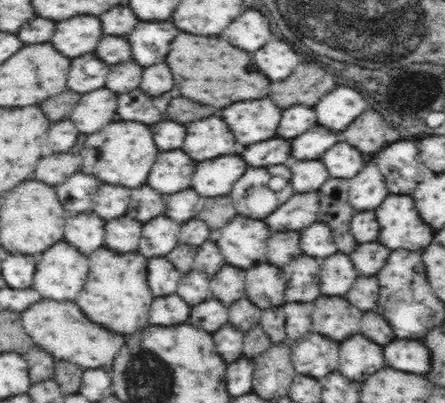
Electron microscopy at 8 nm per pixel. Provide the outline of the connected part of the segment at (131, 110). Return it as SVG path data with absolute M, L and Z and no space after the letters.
M140 89L120 95L118 99L118 115L124 121L140 121L146 125L160 123L164 119L166 107L174 95L168 91L162 97L148 97Z

